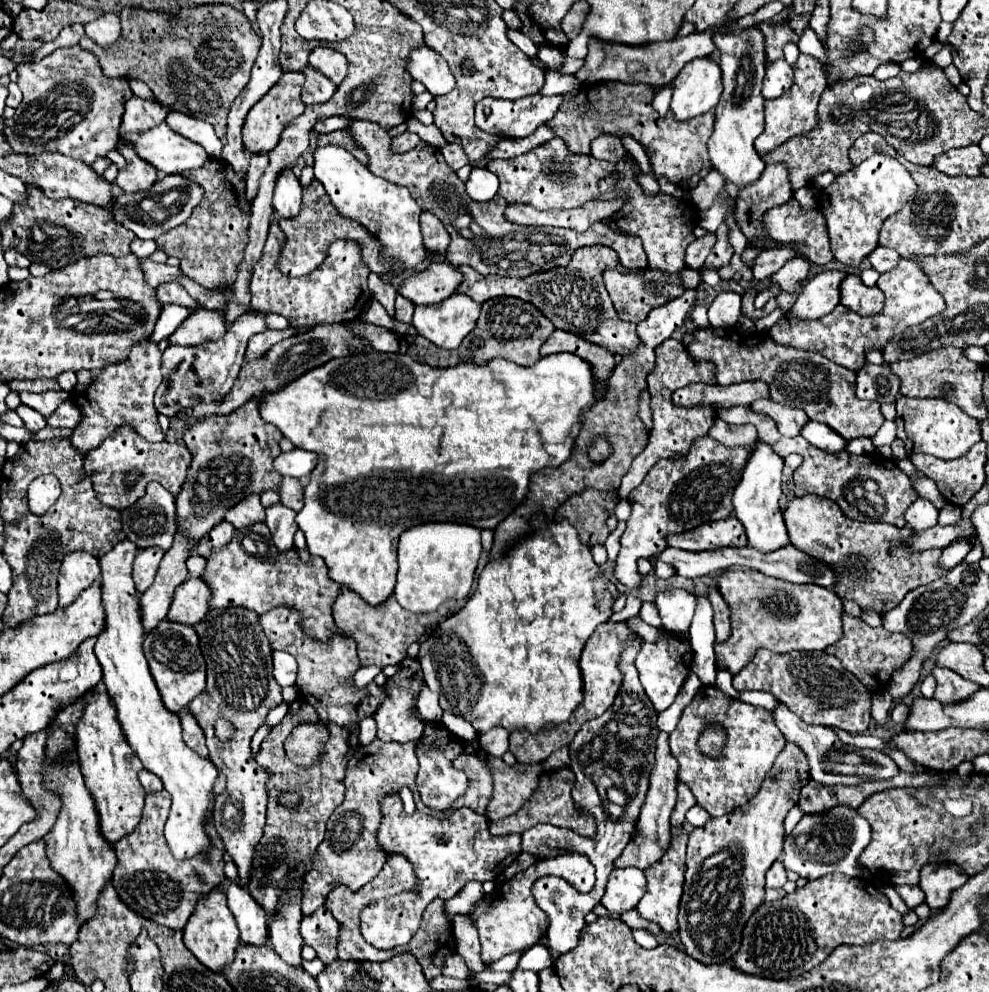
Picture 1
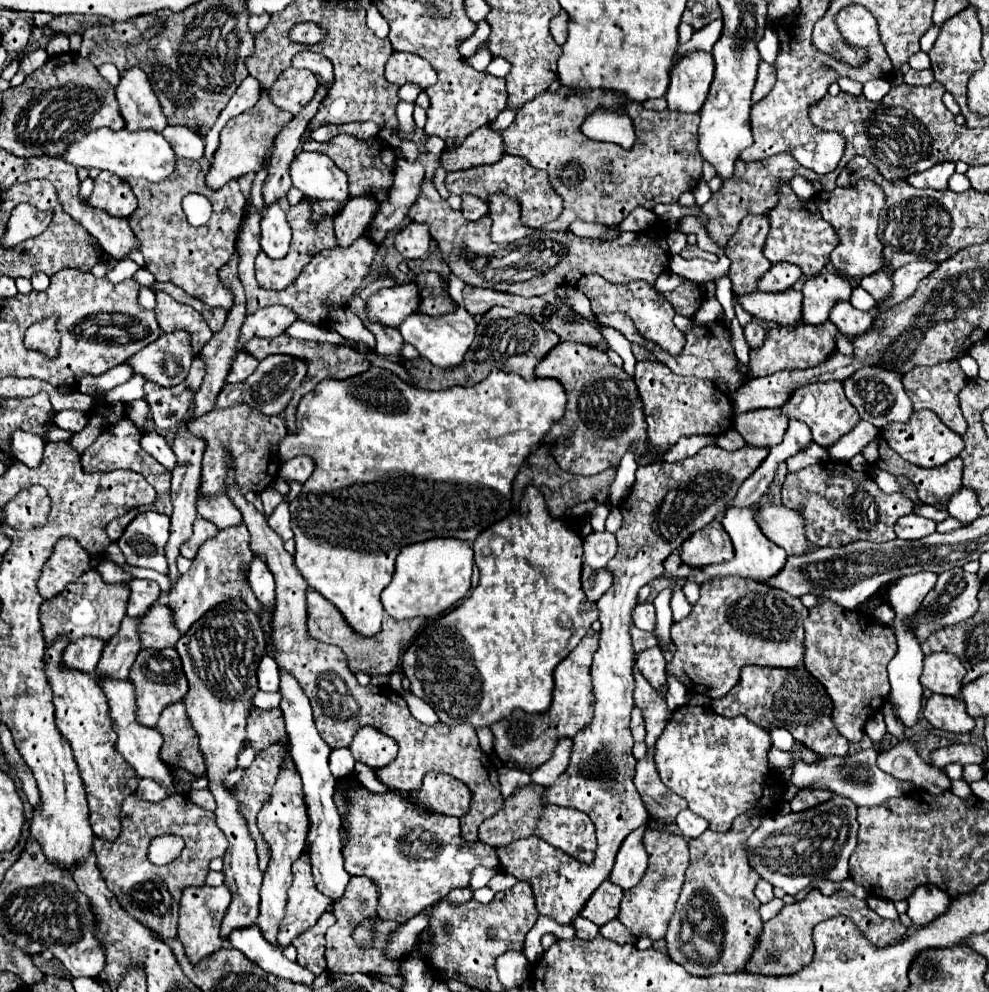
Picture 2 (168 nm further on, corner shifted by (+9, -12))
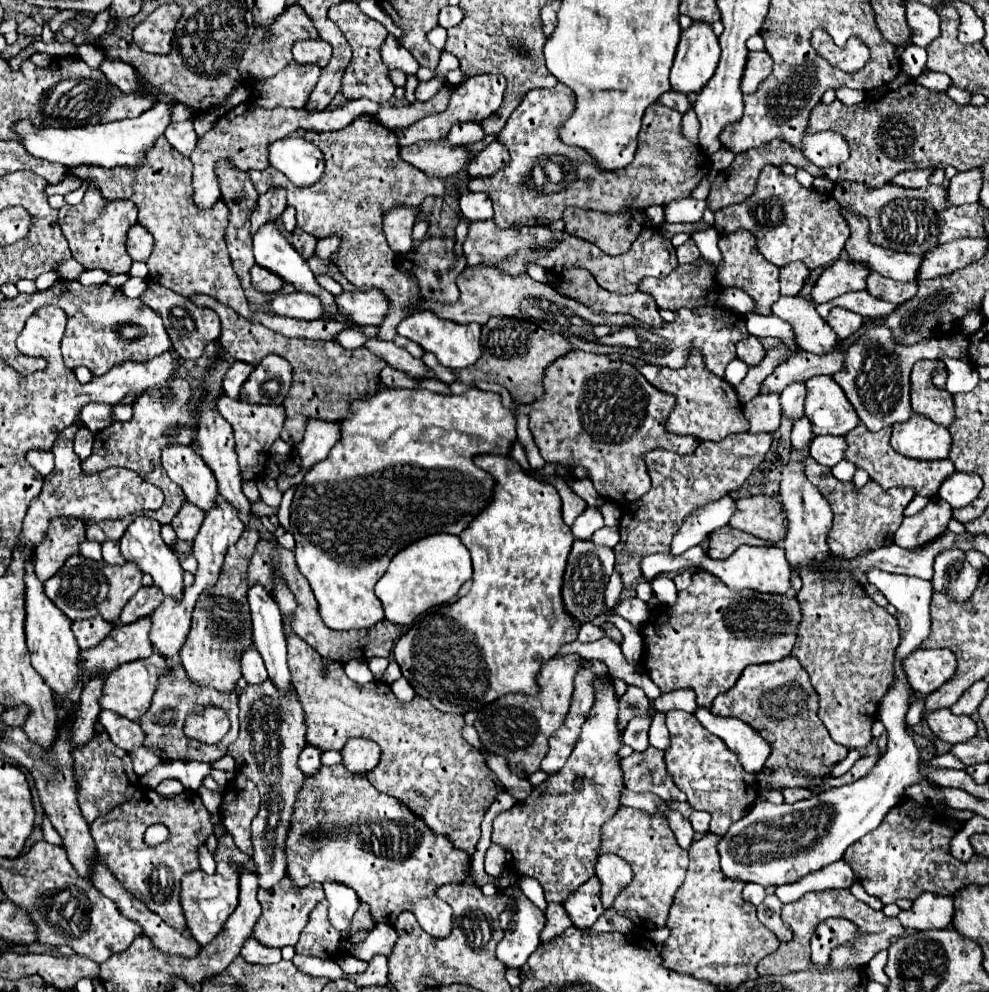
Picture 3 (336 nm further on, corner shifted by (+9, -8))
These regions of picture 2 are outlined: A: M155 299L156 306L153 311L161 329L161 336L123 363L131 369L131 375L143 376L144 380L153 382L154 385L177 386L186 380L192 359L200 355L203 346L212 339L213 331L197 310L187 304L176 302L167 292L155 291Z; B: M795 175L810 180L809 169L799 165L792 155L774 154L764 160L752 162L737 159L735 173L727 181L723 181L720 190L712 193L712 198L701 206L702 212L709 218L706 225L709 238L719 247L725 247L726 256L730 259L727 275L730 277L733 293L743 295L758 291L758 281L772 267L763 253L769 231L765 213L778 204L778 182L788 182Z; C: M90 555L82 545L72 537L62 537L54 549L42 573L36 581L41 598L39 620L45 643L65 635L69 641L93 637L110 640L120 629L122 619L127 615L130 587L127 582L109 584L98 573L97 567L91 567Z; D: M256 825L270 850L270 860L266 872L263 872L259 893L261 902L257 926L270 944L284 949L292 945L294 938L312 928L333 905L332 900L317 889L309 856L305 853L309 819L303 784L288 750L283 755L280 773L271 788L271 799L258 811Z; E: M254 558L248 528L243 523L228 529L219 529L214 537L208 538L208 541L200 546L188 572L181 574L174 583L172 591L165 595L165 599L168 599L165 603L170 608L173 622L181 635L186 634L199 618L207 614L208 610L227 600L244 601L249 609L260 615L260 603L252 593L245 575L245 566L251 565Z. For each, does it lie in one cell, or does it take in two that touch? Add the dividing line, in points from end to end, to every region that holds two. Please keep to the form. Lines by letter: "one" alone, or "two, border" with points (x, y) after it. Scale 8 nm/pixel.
A: two, border (161, 333), (170, 333), (183, 329), (190, 337), (192, 353), (195, 356)
B: two, border (764, 214), (746, 215), (725, 243), (725, 247)
C: two, border (90, 566), (77, 580), (72, 581), (60, 593), (44, 600)
D: two, border (304, 853), (290, 867), (292, 878), (276, 937), (279, 946)
E: one

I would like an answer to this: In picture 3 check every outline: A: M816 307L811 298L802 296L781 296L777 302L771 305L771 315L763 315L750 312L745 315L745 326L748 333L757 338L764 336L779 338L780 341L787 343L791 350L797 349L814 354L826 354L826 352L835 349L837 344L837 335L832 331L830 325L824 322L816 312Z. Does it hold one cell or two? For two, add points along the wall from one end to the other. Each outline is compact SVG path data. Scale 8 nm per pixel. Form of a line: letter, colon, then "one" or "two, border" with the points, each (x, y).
A: two, border (771, 315), (780, 317), (788, 324), (791, 328), (792, 338), (799, 349)

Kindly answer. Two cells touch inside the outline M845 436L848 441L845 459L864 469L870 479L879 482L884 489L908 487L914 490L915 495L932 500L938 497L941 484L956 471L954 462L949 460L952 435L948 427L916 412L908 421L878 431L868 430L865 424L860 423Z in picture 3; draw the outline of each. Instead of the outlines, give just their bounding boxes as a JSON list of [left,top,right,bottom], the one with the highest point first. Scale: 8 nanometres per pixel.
[[890,412,952,460],[845,423,956,500]]

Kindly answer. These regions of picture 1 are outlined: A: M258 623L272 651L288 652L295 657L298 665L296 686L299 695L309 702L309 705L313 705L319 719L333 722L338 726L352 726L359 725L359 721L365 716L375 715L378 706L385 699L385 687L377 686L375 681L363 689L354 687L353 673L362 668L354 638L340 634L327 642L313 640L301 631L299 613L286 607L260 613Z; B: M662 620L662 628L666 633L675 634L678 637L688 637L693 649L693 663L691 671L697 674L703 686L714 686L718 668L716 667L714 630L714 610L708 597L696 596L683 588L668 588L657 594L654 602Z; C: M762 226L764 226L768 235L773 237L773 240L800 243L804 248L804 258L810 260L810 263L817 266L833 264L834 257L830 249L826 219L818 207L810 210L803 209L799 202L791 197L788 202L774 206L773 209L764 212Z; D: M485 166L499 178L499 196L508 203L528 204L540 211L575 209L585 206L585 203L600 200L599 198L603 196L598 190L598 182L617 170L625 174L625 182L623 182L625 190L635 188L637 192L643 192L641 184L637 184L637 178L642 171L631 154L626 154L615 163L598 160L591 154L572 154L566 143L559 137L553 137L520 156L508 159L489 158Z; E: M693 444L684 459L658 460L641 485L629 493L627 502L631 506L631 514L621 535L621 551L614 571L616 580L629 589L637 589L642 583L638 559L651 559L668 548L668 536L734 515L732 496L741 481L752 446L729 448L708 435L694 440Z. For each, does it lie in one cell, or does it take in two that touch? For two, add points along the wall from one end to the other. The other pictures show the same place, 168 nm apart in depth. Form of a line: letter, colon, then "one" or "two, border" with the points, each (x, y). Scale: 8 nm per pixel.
A: one
B: two, border (698, 597), (688, 626), (688, 636)
C: one
D: one
E: one

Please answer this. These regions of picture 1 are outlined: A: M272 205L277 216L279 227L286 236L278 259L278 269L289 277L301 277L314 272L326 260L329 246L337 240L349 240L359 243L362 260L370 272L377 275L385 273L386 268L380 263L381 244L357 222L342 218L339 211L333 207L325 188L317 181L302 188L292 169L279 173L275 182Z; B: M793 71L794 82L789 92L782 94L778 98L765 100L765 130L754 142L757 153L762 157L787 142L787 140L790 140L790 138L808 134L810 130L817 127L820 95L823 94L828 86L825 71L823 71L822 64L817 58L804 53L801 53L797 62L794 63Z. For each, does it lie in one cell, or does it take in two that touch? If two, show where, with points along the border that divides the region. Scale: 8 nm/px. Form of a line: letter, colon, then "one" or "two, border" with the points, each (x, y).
A: two, border (302, 188), (297, 214), (290, 217), (277, 217)
B: one

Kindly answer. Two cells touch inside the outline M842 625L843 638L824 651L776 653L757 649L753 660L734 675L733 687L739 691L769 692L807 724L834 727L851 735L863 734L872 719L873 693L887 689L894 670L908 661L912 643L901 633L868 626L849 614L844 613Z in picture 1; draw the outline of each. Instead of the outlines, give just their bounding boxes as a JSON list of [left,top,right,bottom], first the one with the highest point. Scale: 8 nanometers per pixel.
[[824,613,912,693],[733,649,873,735]]

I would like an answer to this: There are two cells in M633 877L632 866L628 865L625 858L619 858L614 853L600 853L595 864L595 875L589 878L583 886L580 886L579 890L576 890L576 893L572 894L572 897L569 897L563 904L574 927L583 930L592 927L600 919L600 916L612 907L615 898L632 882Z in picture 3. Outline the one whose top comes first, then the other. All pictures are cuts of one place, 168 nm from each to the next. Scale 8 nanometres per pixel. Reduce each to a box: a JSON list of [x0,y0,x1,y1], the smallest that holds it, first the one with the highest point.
[[595,853,634,909],[563,875,607,930]]

